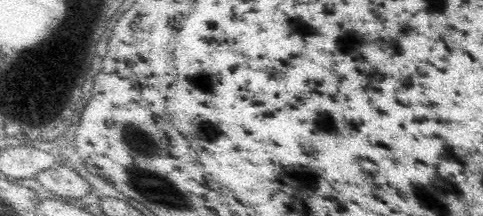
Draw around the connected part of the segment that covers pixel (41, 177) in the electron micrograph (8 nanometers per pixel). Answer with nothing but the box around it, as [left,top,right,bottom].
[36,164,90,198]

